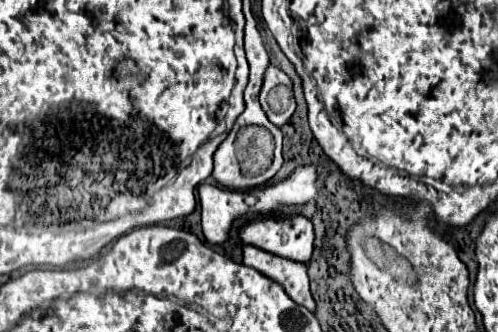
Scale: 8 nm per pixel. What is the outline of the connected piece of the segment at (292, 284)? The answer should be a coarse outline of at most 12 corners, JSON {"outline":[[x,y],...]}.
{"outline":[[257,246],[243,264],[279,282],[295,304],[315,310],[307,266]]}

